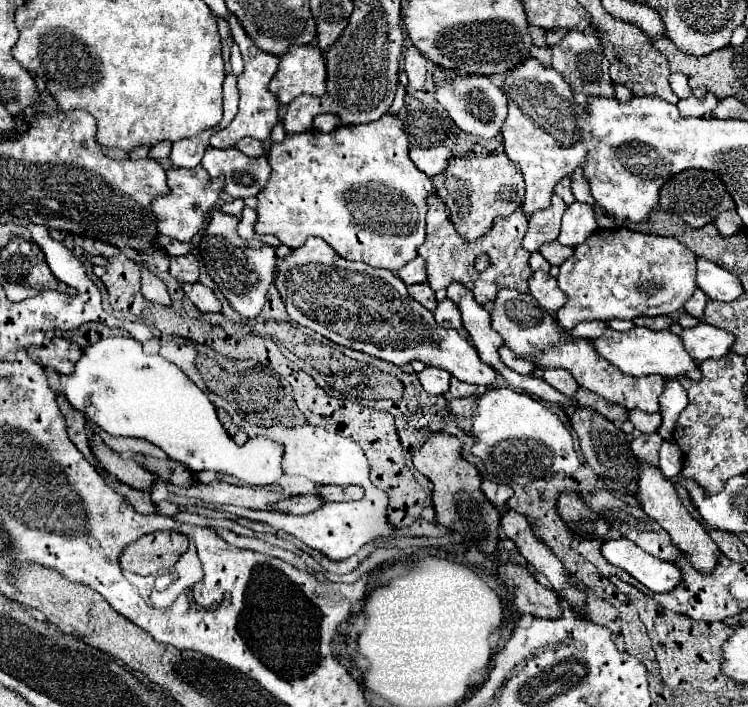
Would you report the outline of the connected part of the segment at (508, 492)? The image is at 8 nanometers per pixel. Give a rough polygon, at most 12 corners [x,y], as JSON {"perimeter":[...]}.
{"perimeter":[[482,480],[482,492],[502,508],[514,494],[512,486]]}

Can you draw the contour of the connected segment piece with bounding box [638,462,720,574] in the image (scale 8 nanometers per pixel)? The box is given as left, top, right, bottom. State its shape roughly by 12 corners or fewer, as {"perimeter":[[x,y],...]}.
{"perimeter":[[642,462],[638,498],[708,574],[718,546],[682,506],[672,480]]}

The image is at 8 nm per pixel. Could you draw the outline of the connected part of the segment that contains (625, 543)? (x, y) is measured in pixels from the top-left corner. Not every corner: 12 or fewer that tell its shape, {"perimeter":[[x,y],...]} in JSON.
{"perimeter":[[626,538],[602,554],[656,594],[682,584],[680,568]]}

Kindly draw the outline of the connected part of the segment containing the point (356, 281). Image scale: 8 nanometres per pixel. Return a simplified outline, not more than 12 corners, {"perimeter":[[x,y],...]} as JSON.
{"perimeter":[[324,240],[278,262],[290,318],[396,366],[494,386],[394,272]]}

